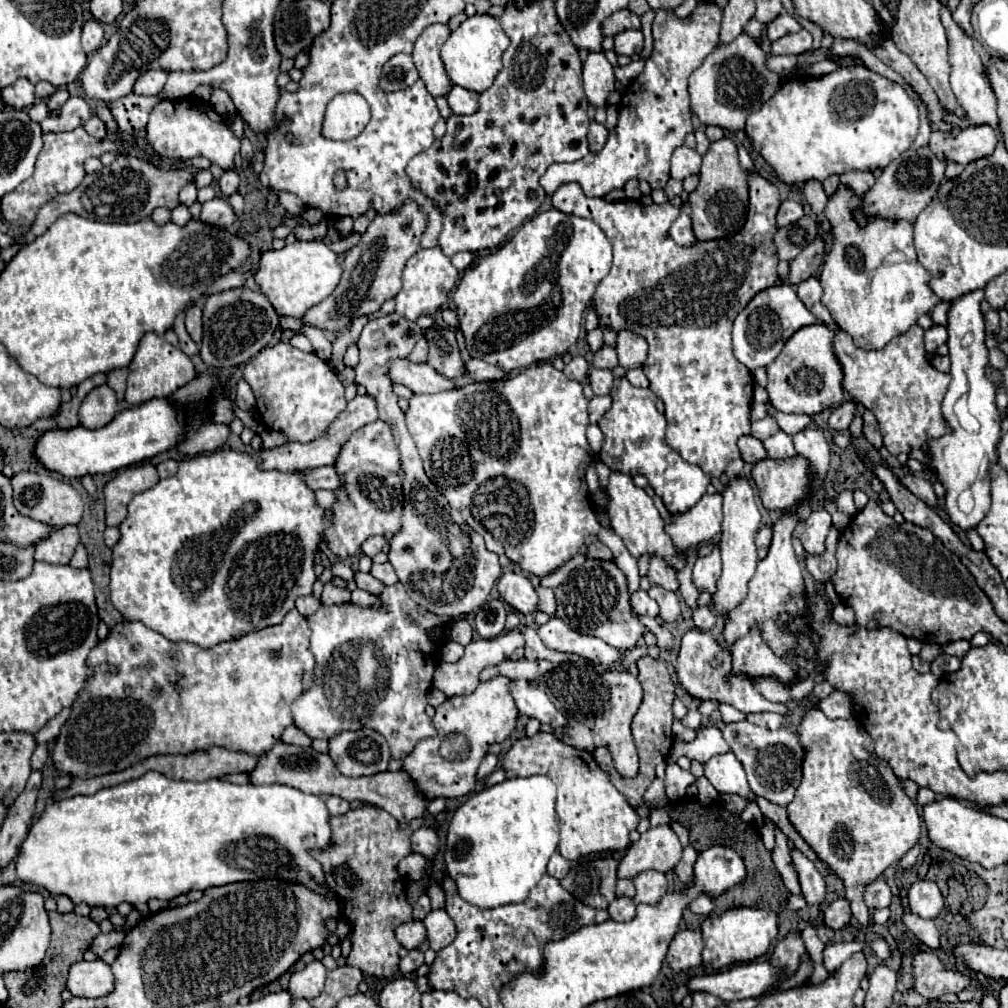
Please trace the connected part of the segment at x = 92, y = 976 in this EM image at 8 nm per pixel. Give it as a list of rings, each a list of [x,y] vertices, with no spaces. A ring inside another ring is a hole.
[[[102,959],[92,963],[80,961],[70,967],[66,989],[76,997],[102,997],[114,989],[114,977],[110,965]]]

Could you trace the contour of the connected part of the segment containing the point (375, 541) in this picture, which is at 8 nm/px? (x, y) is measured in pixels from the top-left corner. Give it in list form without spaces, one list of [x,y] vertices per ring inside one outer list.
[[[370,537],[370,539],[366,539],[362,543],[362,553],[368,555],[368,557],[374,557],[376,553],[382,551],[384,545],[386,545],[386,539],[382,539],[382,537]]]

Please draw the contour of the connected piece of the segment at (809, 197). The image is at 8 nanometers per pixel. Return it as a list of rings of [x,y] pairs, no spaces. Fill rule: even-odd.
[[[816,179],[806,181],[806,183],[804,183],[804,187],[802,187],[802,193],[804,193],[806,201],[808,201],[808,203],[810,203],[810,207],[812,207],[812,213],[816,215],[816,219],[818,219],[818,225],[820,225],[822,233],[830,233],[830,223],[828,223],[828,219],[824,217],[824,207],[826,207],[828,195],[824,193],[822,181],[816,181]]]

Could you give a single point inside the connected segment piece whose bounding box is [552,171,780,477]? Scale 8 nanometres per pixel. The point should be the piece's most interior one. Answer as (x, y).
(682, 300)

